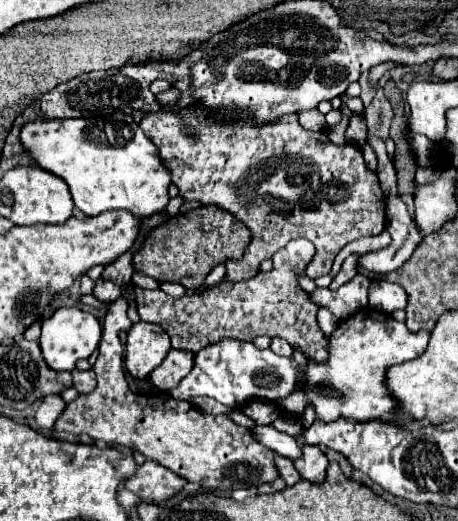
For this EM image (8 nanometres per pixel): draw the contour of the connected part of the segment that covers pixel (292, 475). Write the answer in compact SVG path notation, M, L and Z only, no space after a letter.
M276 455L276 469L278 469L280 477L286 481L286 485L288 485L288 487L292 487L296 481L300 481L300 475L298 475L298 471L294 469L292 459Z

